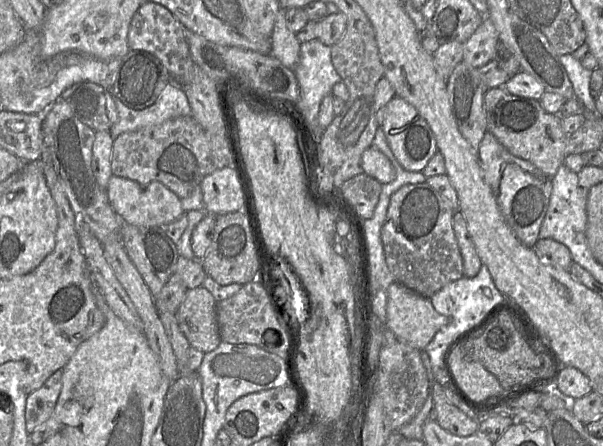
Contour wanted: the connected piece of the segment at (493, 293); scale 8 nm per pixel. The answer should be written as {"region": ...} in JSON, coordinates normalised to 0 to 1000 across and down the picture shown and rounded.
{"region":[[[803,592],[788,621],[768,619],[743,635],[715,664],[713,675],[728,704],[745,713],[743,729],[733,731],[703,783],[713,805],[718,836],[731,830],[736,785],[753,758],[791,729],[819,691],[844,677],[821,641],[813,608]]]}

